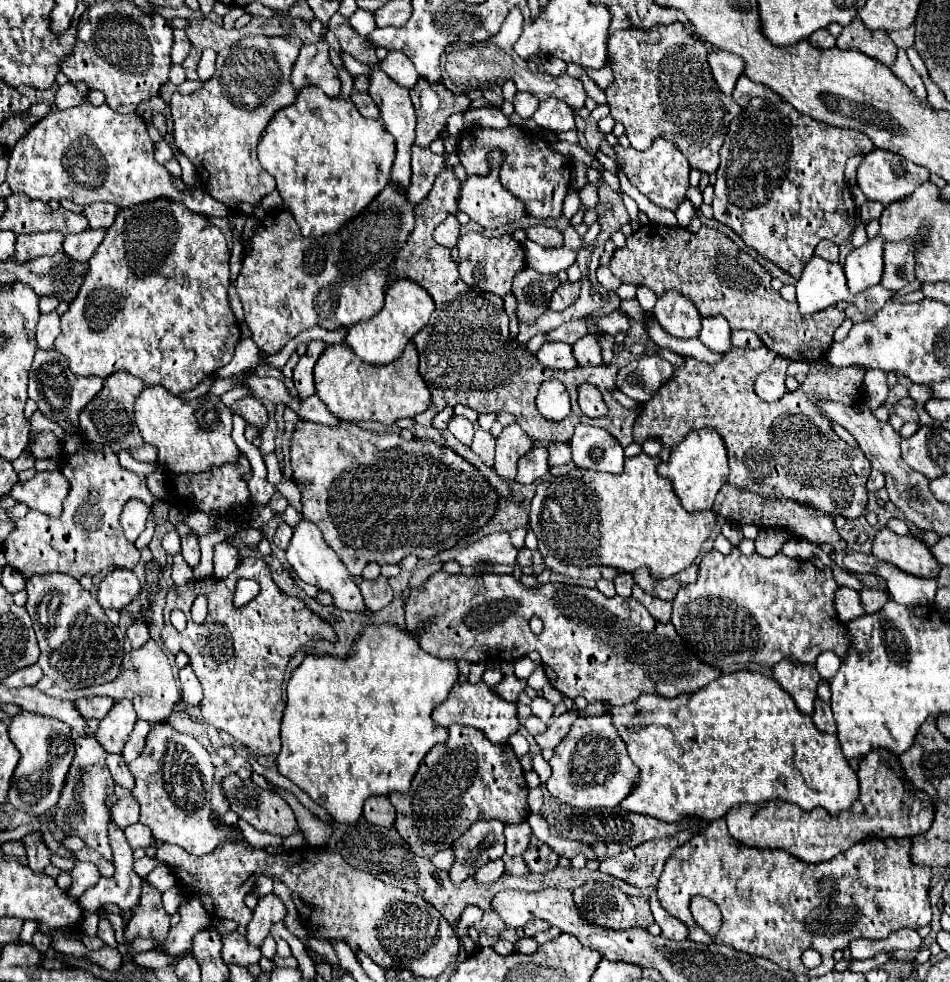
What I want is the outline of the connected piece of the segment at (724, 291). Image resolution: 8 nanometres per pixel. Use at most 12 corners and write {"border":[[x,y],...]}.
{"border":[[643,224],[609,268],[789,360],[825,356],[845,320],[801,316],[723,232]]}

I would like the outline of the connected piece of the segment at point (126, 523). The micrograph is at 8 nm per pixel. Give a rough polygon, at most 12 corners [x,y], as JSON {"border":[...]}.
{"border":[[129,500],[121,526],[129,542],[145,530],[149,506]]}

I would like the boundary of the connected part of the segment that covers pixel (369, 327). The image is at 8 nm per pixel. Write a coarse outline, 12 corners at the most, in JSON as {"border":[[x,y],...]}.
{"border":[[411,280],[385,292],[383,310],[347,328],[363,362],[395,362],[429,322],[433,298]]}

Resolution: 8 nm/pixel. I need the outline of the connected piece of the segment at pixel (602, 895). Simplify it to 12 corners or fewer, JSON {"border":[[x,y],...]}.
{"border":[[607,882],[575,888],[581,918],[609,930],[649,928],[645,898]]}

